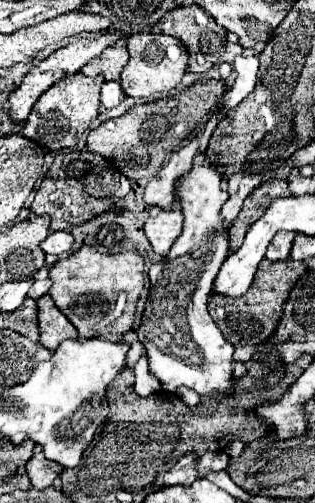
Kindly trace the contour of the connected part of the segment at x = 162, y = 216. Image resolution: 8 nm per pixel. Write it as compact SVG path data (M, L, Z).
M162 210L158 216L148 218L144 224L144 234L152 250L160 256L166 256L174 240L182 234L184 216L178 210Z

